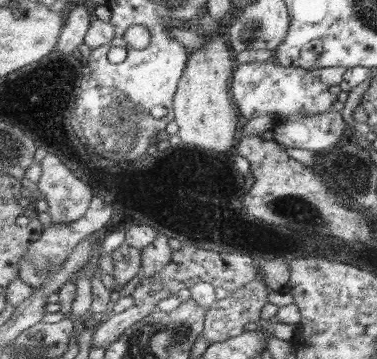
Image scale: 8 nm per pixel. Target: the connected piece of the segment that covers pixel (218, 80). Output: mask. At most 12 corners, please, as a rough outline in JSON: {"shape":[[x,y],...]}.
{"shape":[[218,32],[189,52],[173,110],[184,143],[229,152],[237,62]]}

